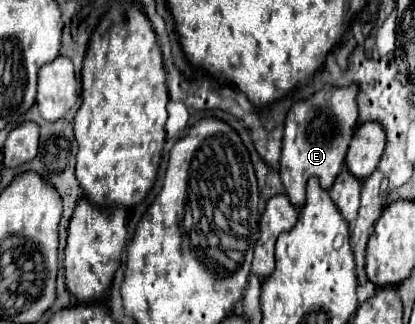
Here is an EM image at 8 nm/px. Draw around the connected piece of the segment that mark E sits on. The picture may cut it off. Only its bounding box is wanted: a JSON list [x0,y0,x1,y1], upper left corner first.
[280,85,358,207]

